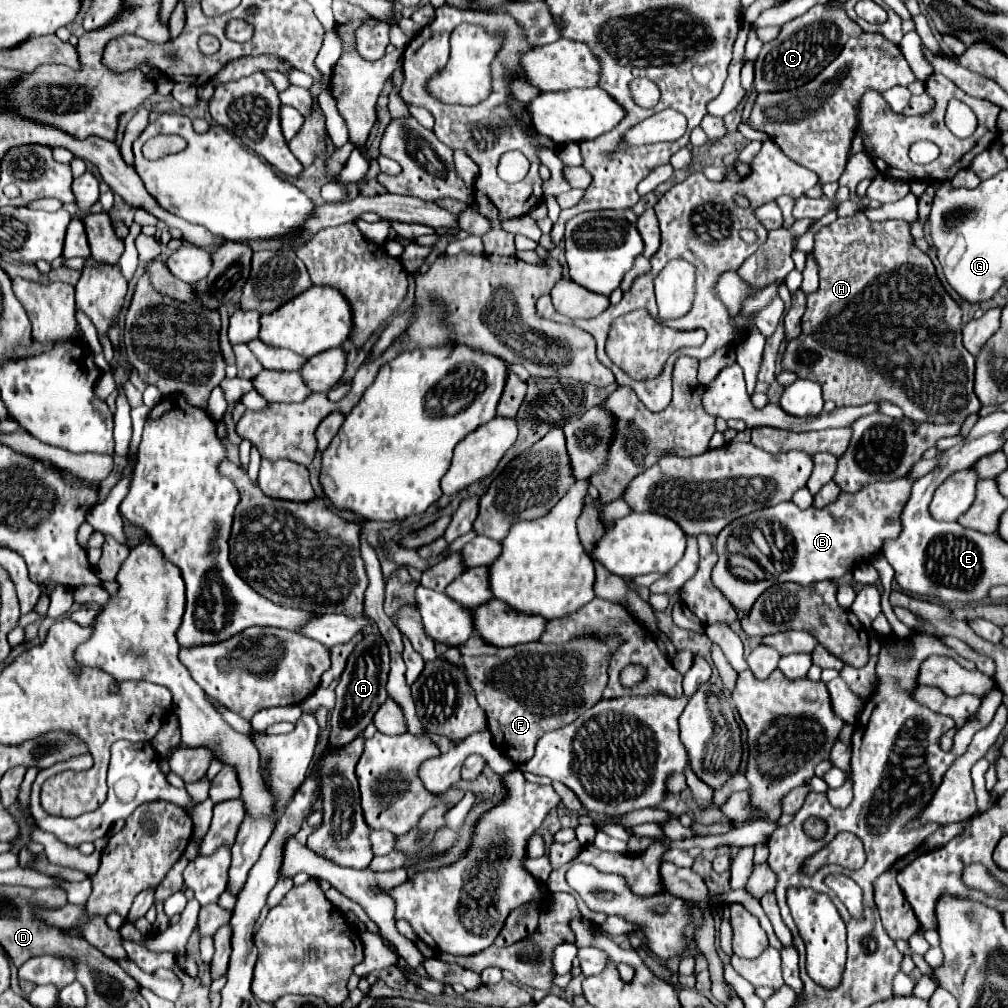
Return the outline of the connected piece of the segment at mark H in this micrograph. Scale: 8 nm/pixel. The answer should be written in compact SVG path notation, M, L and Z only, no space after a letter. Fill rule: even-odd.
M859 212L851 218L837 218L815 234L813 258L819 266L821 284L815 294L807 296L807 310L801 318L803 332L785 348L783 366L785 370L797 372L799 378L819 382L823 386L823 398L833 400L837 406L861 406L867 402L887 400L899 406L905 412L905 418L913 422L963 424L969 414L977 414L981 408L973 392L975 358L961 344L963 312L955 300L951 302L951 296L945 292L945 288L939 298L937 288L941 282L935 276L935 266L931 258L915 246L909 230L911 226L903 220L871 222Z

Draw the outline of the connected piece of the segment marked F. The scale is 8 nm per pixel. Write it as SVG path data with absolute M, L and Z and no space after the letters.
M479 634L461 644L467 678L477 694L479 706L487 714L487 728L501 754L515 764L527 762L535 744L547 730L575 722L585 710L601 700L607 686L607 664L617 642L597 642L597 638L575 638L563 646L543 642L517 644L511 648L489 646Z

